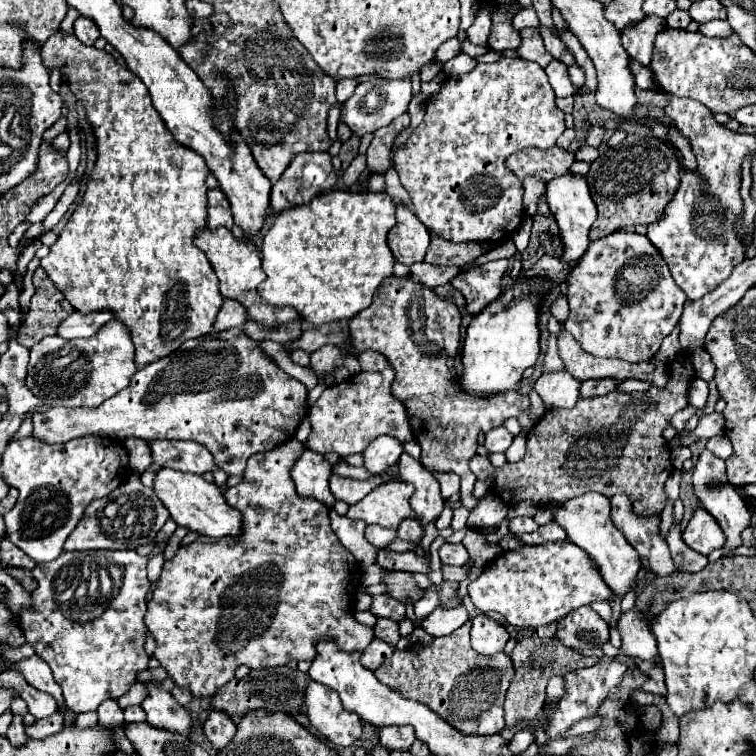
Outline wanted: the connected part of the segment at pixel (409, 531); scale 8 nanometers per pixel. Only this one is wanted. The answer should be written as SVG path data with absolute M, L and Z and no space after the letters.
M405 519L401 523L401 527L397 529L397 537L401 537L403 541L411 541L411 543L419 543L419 539L423 537L423 527L417 519Z

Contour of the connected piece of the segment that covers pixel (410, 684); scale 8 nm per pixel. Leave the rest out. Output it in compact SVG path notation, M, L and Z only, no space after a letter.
M469 621L455 633L439 637L431 647L417 647L415 651L395 651L377 671L375 677L401 691L405 699L417 699L433 709L441 719L461 733L495 735L505 727L503 701L509 681L513 677L511 657L497 653L495 657L483 657L471 649Z

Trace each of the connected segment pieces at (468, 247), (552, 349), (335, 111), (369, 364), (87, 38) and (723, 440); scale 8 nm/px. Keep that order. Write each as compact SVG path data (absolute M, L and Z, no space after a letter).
M431 233L431 245L425 253L425 263L431 265L465 265L477 259L481 253L487 251L485 243L449 243L437 235Z
M555 335L549 337L549 345L547 345L547 355L545 355L545 369L543 371L561 371L565 369L559 353L557 353L557 339Z
M335 104L328 112L327 118L327 133L329 138L334 142L337 139L337 128L339 124L340 117L340 105Z
M375 351L357 353L357 359L361 365L361 371L383 371L385 367L389 367L389 361L381 353L375 353Z
M79 17L79 19L75 21L73 33L75 33L75 37L77 37L83 45L93 45L93 43L97 41L97 37L99 37L97 25L95 25L91 19L87 19L87 17Z
M725 435L711 437L711 439L707 441L707 449L709 449L713 455L721 457L721 459L727 459L727 457L733 453L733 447L731 447L731 443L729 443L729 439L727 439Z

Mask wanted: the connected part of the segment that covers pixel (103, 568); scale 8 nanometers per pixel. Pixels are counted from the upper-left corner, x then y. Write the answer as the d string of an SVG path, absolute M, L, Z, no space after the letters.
M75 551L75 553L61 553L57 559L53 559L53 563L39 563L33 569L33 577L37 579L39 587L31 593L31 611L23 611L21 613L21 629L23 635L27 639L29 645L35 647L37 655L51 667L55 681L59 683L59 687L63 689L63 697L65 703L71 711L75 713L87 713L87 711L97 711L97 707L105 701L105 699L119 699L121 695L125 695L133 683L137 683L137 673L149 667L149 657L143 649L145 643L145 635L149 633L145 627L145 611L147 611L147 603L145 603L145 595L149 589L149 579L147 579L147 557L141 557L137 551Z

